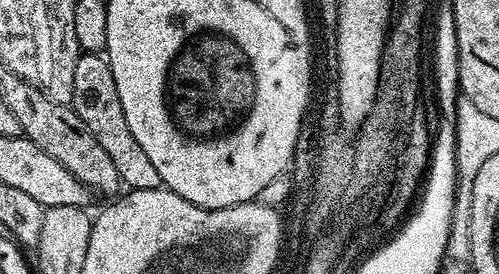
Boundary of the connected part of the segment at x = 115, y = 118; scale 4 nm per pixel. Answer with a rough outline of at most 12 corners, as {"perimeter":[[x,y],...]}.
{"perimeter":[[107,55],[74,66],[72,108],[129,189],[161,187]]}

